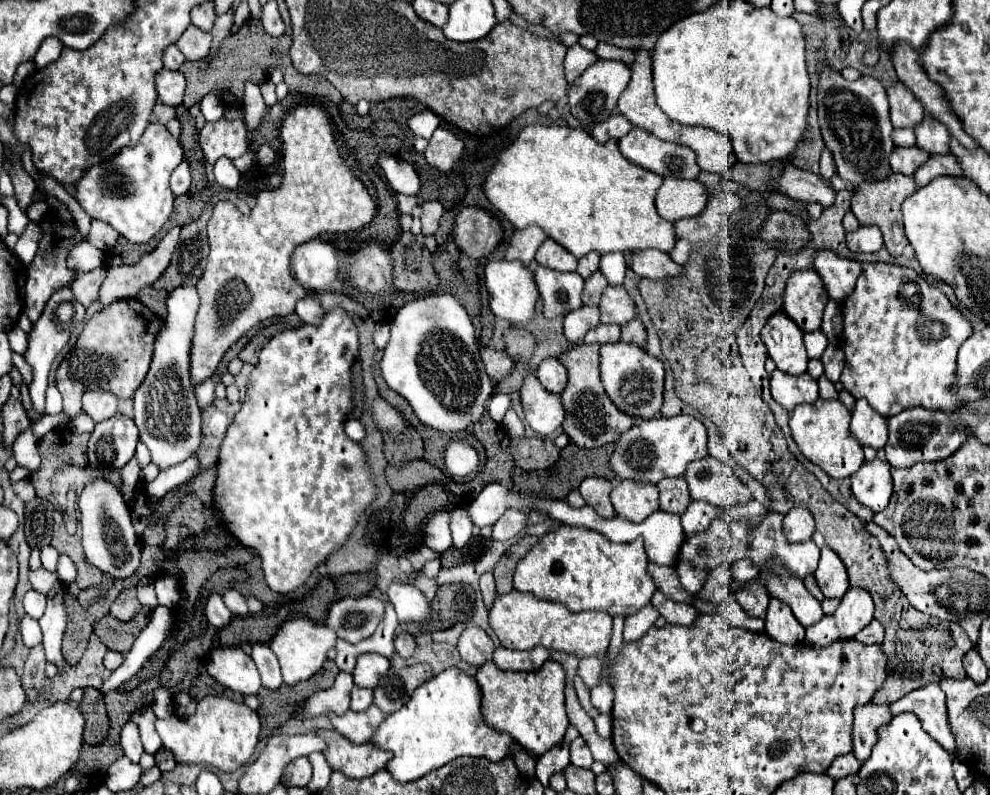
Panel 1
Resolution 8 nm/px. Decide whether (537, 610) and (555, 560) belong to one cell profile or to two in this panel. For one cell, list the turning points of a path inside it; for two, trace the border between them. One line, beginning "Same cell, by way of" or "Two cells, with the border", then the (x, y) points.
Two cells, with the border (513, 588), (544, 601), (561, 603), (572, 613), (603, 611), (609, 613), (613, 618)

